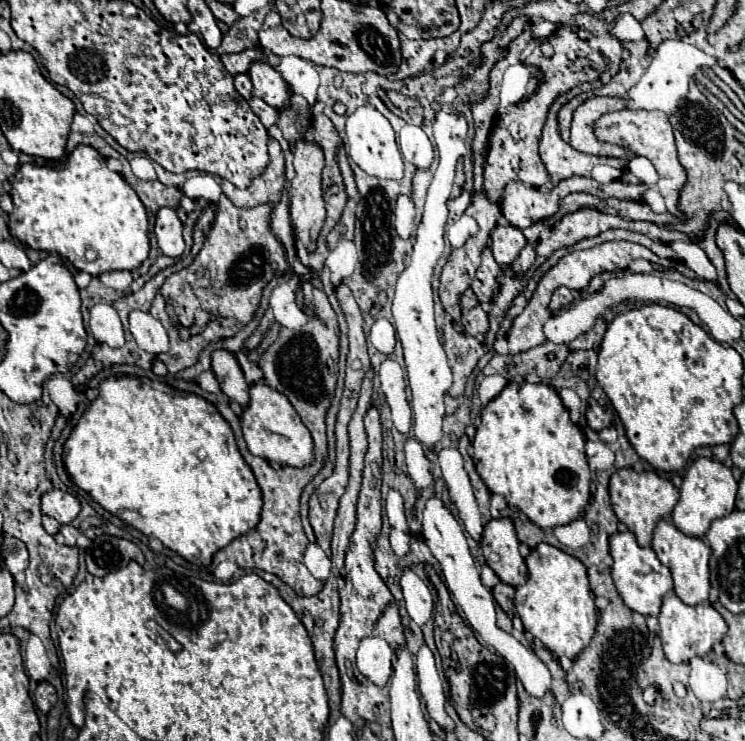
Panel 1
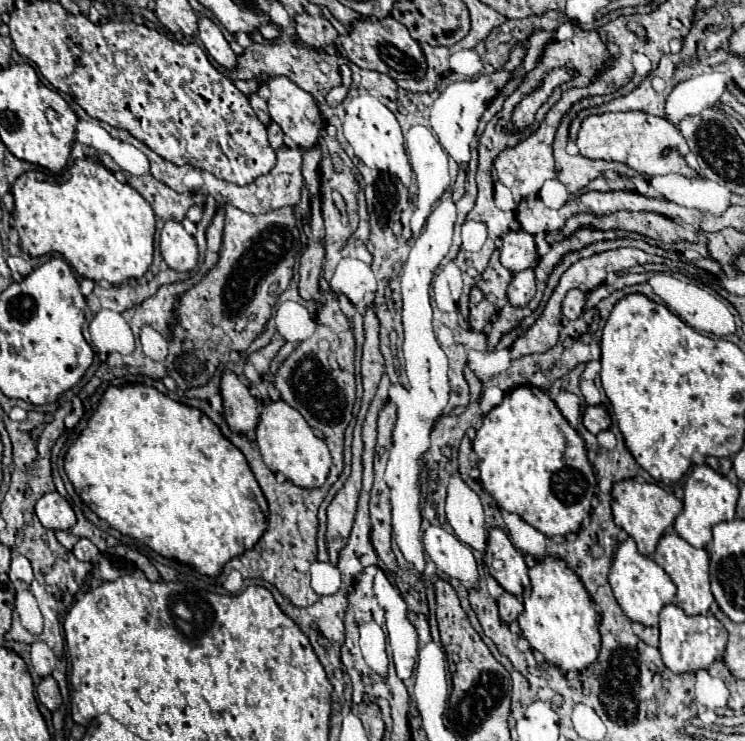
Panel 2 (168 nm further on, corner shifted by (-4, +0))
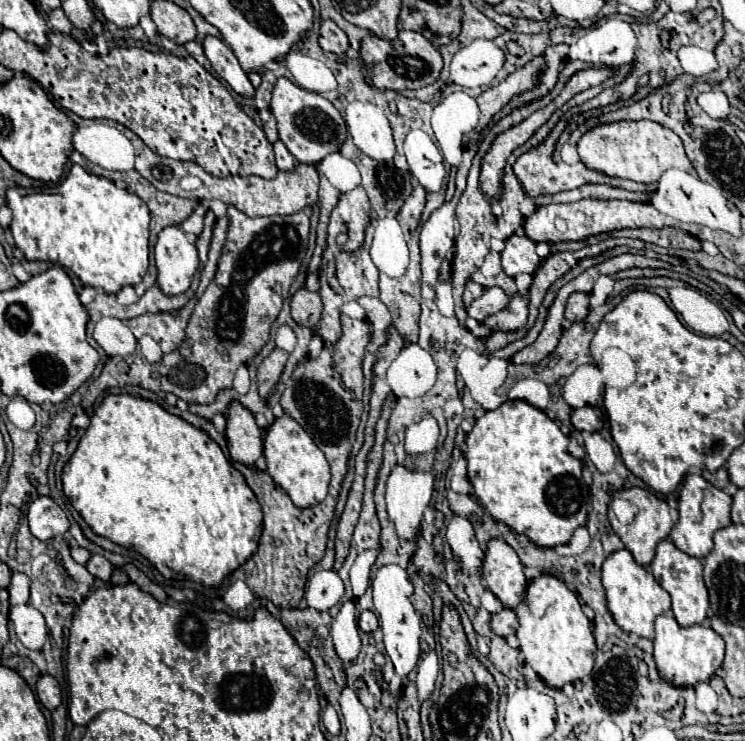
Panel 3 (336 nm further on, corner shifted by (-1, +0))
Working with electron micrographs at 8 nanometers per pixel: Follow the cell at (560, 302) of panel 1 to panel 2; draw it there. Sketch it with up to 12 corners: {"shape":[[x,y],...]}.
{"shape":[[570,290],[562,314],[576,320],[584,312],[584,294]]}

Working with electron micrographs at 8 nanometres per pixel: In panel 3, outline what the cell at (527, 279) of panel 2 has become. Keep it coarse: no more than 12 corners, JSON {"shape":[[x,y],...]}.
{"shape":[[515,294],[483,324],[517,330],[527,322],[527,298]]}

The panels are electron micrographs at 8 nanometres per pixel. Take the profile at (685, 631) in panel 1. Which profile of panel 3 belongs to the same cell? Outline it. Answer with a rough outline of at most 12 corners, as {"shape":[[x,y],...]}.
{"shape":[[655,620],[655,664],[667,682],[695,686],[723,662],[709,626]]}

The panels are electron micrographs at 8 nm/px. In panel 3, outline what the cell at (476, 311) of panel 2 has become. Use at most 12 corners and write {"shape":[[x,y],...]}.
{"shape":[[487,288],[467,306],[477,322],[503,310],[509,302],[501,288]]}

